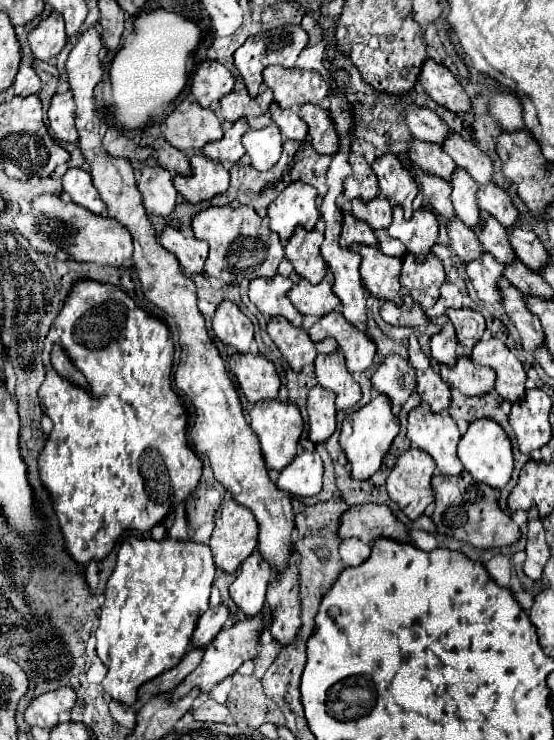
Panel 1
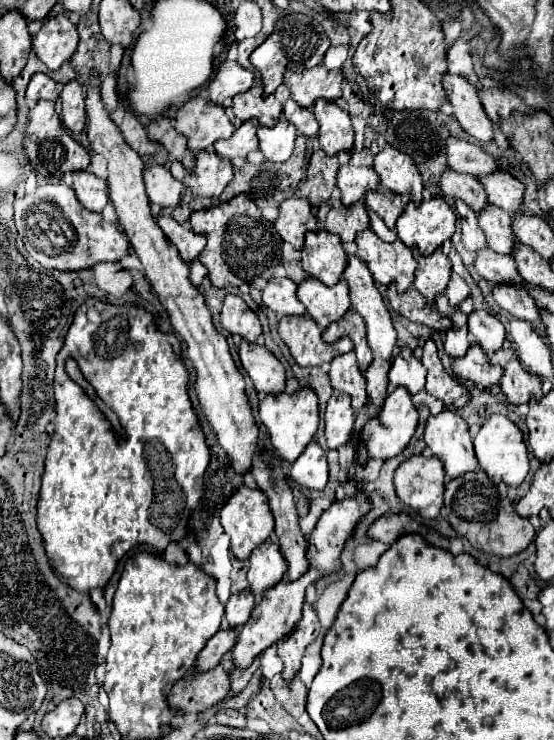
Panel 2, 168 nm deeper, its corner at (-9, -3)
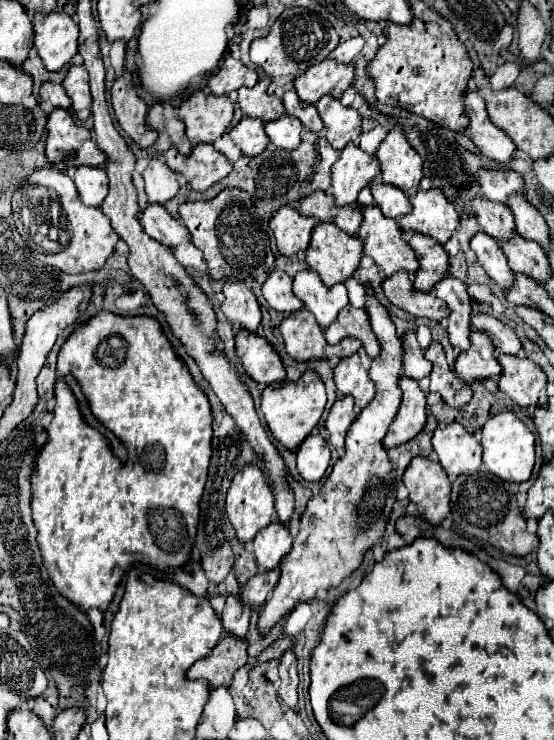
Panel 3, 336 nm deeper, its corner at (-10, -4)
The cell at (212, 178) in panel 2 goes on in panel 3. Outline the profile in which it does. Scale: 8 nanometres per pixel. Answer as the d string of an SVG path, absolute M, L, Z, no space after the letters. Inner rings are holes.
M197 144L191 156L183 156L171 146L165 154L165 162L173 172L179 172L187 178L193 190L207 190L215 182L223 180L231 172L231 162L217 152L211 144Z

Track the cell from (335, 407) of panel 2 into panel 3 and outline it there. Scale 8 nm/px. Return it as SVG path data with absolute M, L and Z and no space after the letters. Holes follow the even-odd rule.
M351 396L339 398L333 404L333 408L329 410L325 424L327 424L327 430L329 430L329 440L337 450L343 450L347 428L353 424L355 418L357 418L357 412L355 412L355 404L353 404Z

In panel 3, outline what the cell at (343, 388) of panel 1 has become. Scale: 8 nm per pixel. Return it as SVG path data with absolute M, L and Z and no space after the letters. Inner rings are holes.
M359 354L343 358L333 370L335 386L341 396L351 394L355 398L357 410L365 408L375 396L375 384L371 382L365 366L359 360Z

